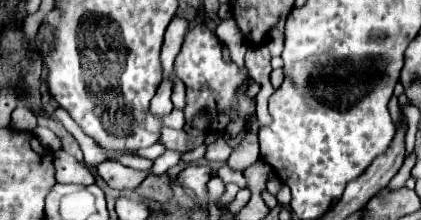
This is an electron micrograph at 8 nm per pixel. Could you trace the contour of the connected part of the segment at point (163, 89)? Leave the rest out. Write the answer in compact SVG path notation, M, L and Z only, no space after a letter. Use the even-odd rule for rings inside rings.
M164 80L164 82L158 86L154 98L150 100L150 112L152 112L154 116L164 116L164 114L170 112L170 108L174 108L172 102L170 102L170 92L172 92L172 84Z

